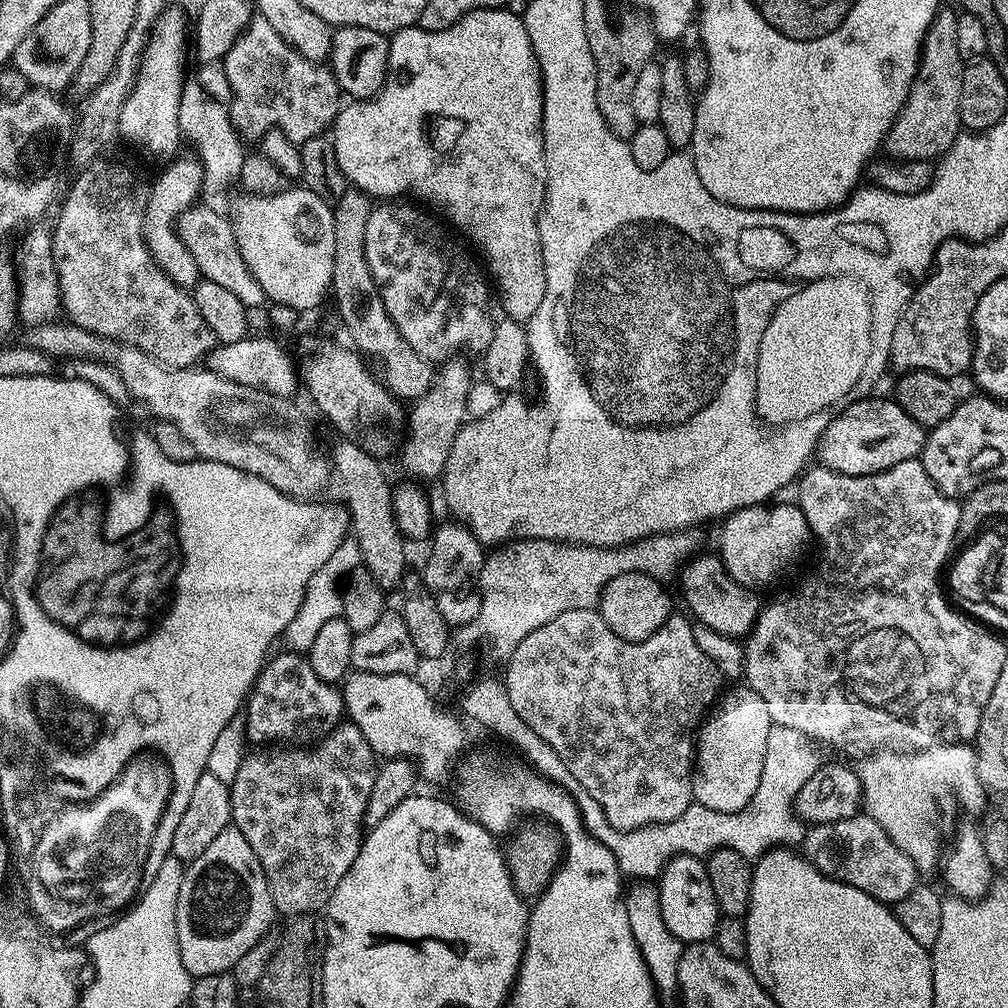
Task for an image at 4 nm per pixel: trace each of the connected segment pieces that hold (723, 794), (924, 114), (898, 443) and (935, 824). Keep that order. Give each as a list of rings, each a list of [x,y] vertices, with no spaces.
[[[741,686],[726,692],[711,709],[712,717],[710,712],[698,728],[698,739],[694,744],[692,798],[697,804],[710,806],[710,810],[737,812],[747,806],[750,798],[754,798],[754,790],[758,790],[762,762],[766,758],[766,738],[773,722],[766,704],[752,688]]]
[[[944,6],[928,27],[924,36],[924,47],[920,49],[920,66],[908,91],[908,100],[894,118],[882,145],[883,151],[891,159],[935,161],[961,135],[960,99],[966,61],[958,50],[956,18],[957,13]]]
[[[861,398],[838,412],[820,436],[819,463],[832,472],[865,476],[886,470],[903,460],[915,460],[924,451],[926,429],[902,410],[895,399]]]
[[[937,742],[916,751],[875,751],[859,761],[858,771],[863,811],[886,830],[920,874],[941,867],[942,849],[946,844],[944,832],[953,831],[956,803],[974,799],[980,804],[986,797],[976,765],[976,749],[968,742]]]

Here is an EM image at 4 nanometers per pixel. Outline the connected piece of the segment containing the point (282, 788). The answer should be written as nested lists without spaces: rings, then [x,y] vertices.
[[[340,722],[327,734],[321,736],[324,737],[313,748],[272,748],[273,746],[268,746],[263,750],[252,750],[256,752],[249,751],[245,755],[242,764],[238,766],[238,775],[236,775],[234,782],[230,785],[232,793],[232,824],[238,830],[242,830],[242,838],[246,838],[246,842],[250,842],[250,850],[254,850],[254,854],[262,866],[262,874],[266,874],[266,882],[272,895],[272,905],[276,907],[277,913],[281,917],[284,916],[284,918],[307,916],[327,909],[328,900],[334,894],[338,882],[342,882],[346,870],[350,870],[354,858],[360,852],[364,815],[366,814],[370,790],[373,789],[378,769],[378,757],[373,752],[370,742],[366,742],[362,730],[358,730],[358,726],[354,726],[350,722]]]

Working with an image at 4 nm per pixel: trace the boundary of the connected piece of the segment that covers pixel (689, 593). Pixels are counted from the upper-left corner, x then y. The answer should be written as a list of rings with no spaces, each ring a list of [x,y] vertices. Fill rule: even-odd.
[[[693,555],[685,560],[678,572],[680,592],[684,595],[684,604],[693,612],[699,623],[705,624],[719,634],[735,638],[747,637],[760,613],[761,601],[756,601],[755,591],[738,583],[733,576],[728,575],[728,568],[719,555]]]

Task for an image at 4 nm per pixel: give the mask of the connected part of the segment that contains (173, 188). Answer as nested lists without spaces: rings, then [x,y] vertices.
[[[180,154],[167,165],[168,168],[153,184],[150,184],[148,205],[144,211],[144,241],[156,259],[156,265],[180,288],[191,290],[202,279],[194,254],[180,240],[176,222],[181,213],[197,203],[204,187],[204,165],[195,155]]]

